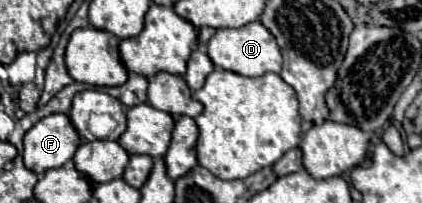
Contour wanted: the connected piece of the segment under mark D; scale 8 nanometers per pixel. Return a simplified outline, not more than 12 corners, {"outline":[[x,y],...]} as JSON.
{"outline":[[260,21],[218,29],[216,67],[248,77],[280,73],[276,39]]}

